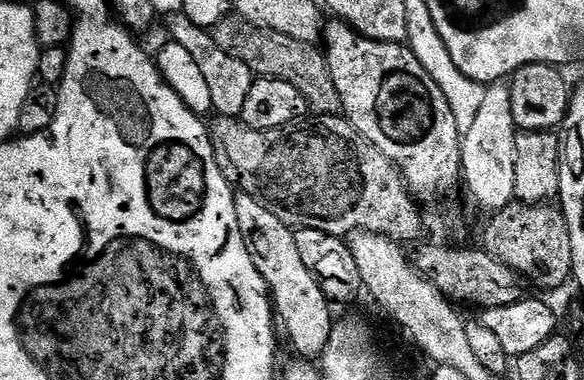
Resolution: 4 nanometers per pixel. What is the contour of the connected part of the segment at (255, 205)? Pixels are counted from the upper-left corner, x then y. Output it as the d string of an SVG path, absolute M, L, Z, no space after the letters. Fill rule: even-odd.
M244 192L235 197L235 220L239 220L239 232L243 232L247 252L251 252L255 268L259 268L259 276L263 276L269 286L280 329L284 337L285 334L289 337L289 342L297 353L294 355L305 360L320 359L322 352L327 348L327 340L331 340L335 321L334 307L323 288L315 284L315 276L311 276L311 272L307 272L307 267L303 265L293 230L283 224L283 220L279 220L275 212L267 212L267 208L263 208L263 204L255 200L255 196Z

